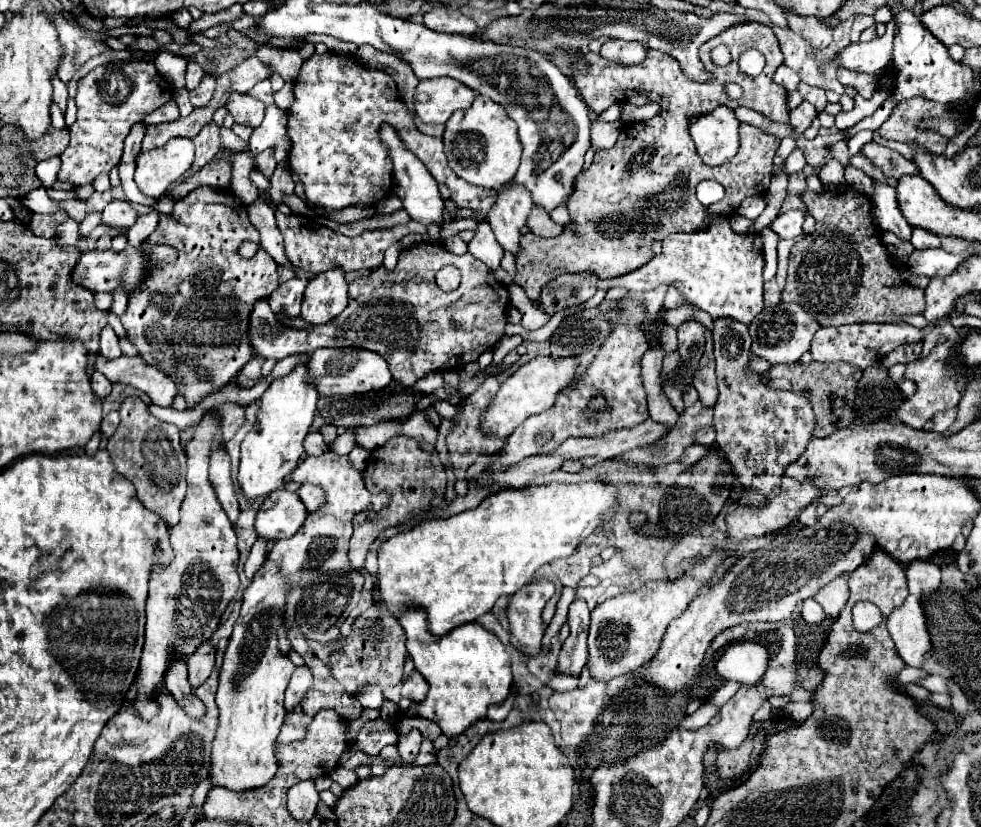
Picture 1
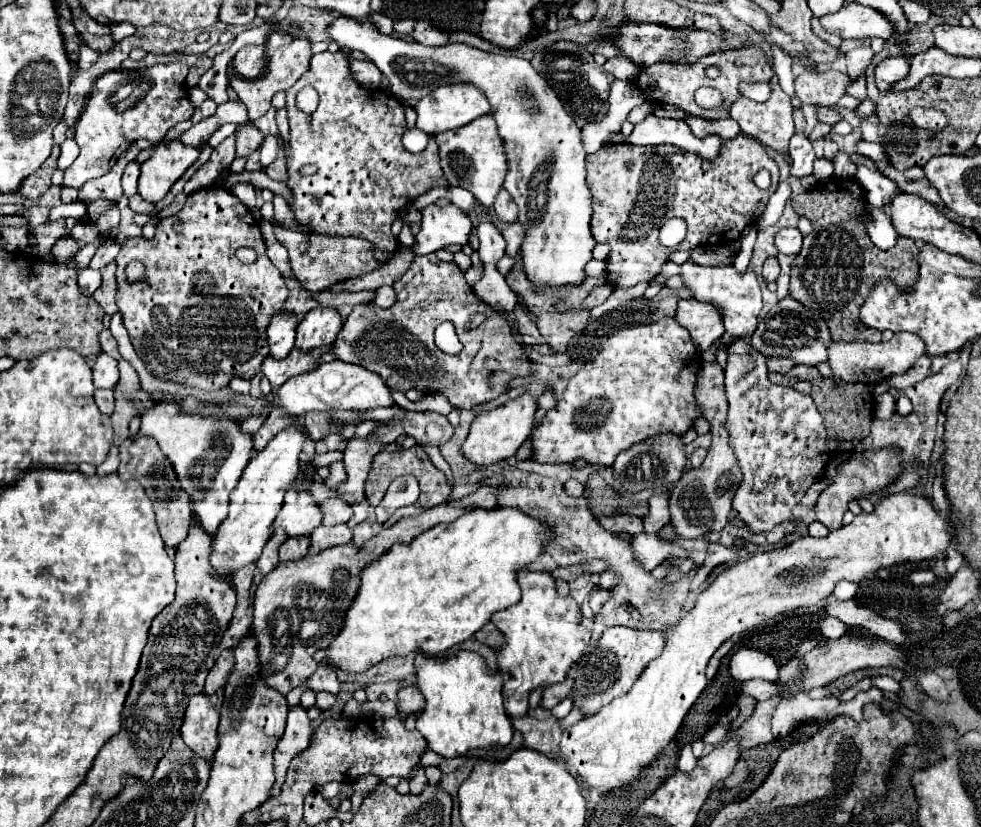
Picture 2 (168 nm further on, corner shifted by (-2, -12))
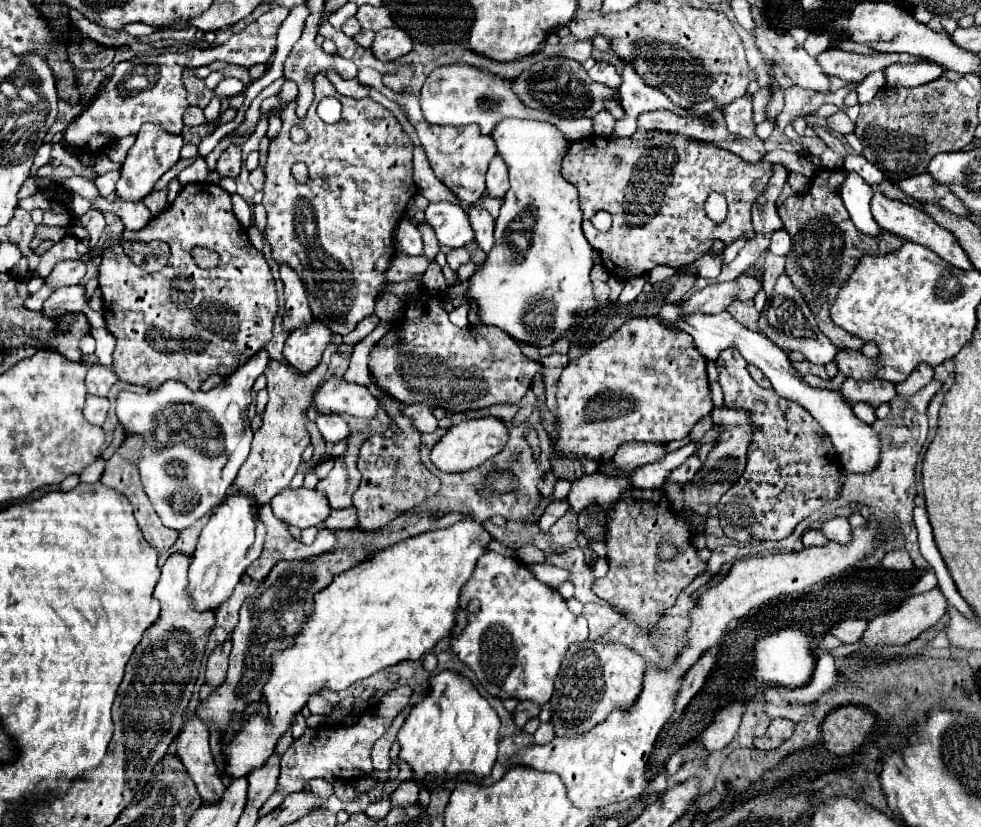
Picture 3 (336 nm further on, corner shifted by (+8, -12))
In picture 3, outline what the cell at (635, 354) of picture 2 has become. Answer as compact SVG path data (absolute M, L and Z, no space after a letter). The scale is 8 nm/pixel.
M657 316L629 320L609 338L593 346L587 354L571 360L557 382L555 398L557 450L567 458L583 456L595 462L611 460L615 450L631 440L661 444L681 440L713 408L705 372L705 358L695 348L693 338L689 338L689 334L681 330L669 330L669 326L665 326Z

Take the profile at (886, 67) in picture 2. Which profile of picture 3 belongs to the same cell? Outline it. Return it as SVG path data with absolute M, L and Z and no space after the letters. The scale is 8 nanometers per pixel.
M923 62L923 64L891 64L885 68L885 86L905 86L913 88L919 84L927 84L937 80L943 74L939 64Z

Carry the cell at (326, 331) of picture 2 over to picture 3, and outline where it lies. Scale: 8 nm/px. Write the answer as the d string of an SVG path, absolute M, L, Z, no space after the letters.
M313 320L309 326L301 326L289 334L285 340L283 356L295 370L305 374L319 364L329 340L331 330L325 324Z

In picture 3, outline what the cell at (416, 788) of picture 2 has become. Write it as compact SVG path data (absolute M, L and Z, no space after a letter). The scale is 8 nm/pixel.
M413 780L401 782L401 784L397 786L397 790L391 794L391 804L393 804L393 806L407 808L409 804L415 804L415 802L417 802L417 794L419 794L417 782L413 782Z

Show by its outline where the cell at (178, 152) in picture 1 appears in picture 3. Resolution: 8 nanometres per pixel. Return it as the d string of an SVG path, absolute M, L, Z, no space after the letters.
M145 124L139 134L135 144L131 146L123 168L121 168L121 178L117 182L117 192L115 192L115 200L123 200L123 202L139 202L143 200L155 186L155 182L171 168L177 164L179 156L181 156L181 146L183 146L183 138L179 134L169 134L165 130L161 130L159 126L153 124Z

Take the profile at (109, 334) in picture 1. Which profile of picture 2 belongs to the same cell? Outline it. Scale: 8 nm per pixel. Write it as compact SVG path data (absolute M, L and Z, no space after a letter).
M99 354L95 366L93 366L93 384L97 388L109 388L113 390L115 384L119 380L119 370L117 370L117 362L115 358L107 356L107 354Z

